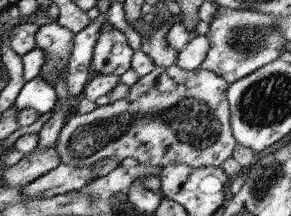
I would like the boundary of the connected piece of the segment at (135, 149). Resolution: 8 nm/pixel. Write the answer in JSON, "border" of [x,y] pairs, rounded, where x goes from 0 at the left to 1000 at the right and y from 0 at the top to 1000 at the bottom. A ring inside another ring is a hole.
{"border":[[[608,301],[588,315],[536,315],[515,343],[481,356],[447,403],[443,431],[416,463],[381,468],[368,491],[340,491],[306,528],[265,528],[216,583],[196,648],[196,713],[213,759],[234,769],[306,769],[357,736],[464,731],[471,750],[505,769],[560,778],[574,759],[643,759],[663,778],[739,769],[797,727],[814,662],[790,583],[790,486],[780,463],[787,389],[759,352],[684,315],[656,333],[625,324]],[[574,338],[612,384],[612,407],[581,426],[550,426],[533,407],[540,366]]]}

